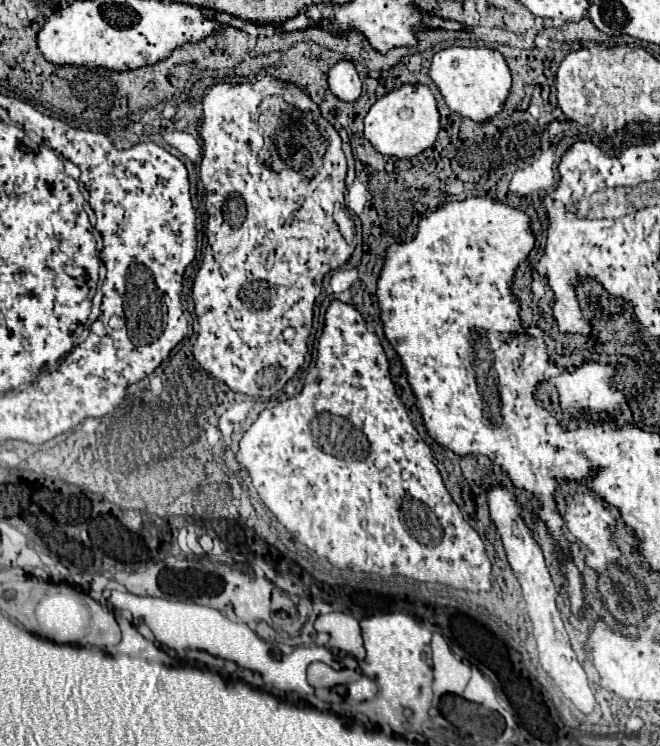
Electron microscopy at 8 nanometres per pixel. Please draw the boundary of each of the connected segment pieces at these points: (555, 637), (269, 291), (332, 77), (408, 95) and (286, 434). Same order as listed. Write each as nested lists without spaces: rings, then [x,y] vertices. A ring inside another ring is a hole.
[[[491,486],[487,490],[487,500],[489,500],[489,510],[491,510],[491,520],[495,522],[505,552],[507,552],[507,560],[523,588],[523,596],[527,602],[527,610],[529,610],[529,618],[533,622],[533,634],[539,646],[539,662],[543,666],[543,670],[553,678],[553,682],[559,686],[559,690],[583,712],[583,714],[591,714],[593,706],[595,706],[595,696],[591,692],[591,686],[587,682],[585,670],[583,666],[577,662],[577,656],[569,644],[569,636],[565,632],[563,620],[559,616],[557,604],[555,604],[555,586],[553,580],[549,576],[549,570],[545,566],[543,560],[543,552],[537,546],[537,542],[531,536],[531,530],[527,528],[527,524],[521,518],[521,506],[515,500],[515,496],[503,488],[503,486]]]
[[[265,76],[261,78],[259,82],[255,84],[239,84],[239,86],[231,86],[231,84],[215,84],[207,90],[207,94],[203,96],[203,122],[197,126],[203,142],[205,142],[205,152],[203,152],[203,164],[201,164],[201,182],[207,190],[207,200],[205,200],[205,208],[207,208],[207,246],[205,246],[205,258],[203,258],[203,264],[195,276],[195,282],[193,282],[193,302],[195,302],[195,314],[197,314],[197,320],[199,320],[199,334],[197,334],[197,340],[193,344],[193,358],[199,362],[199,366],[213,374],[217,380],[225,382],[233,392],[241,392],[241,394],[249,394],[249,396],[259,396],[259,398],[269,398],[273,394],[277,394],[285,382],[289,378],[295,376],[295,372],[303,366],[305,362],[305,354],[307,354],[307,338],[311,334],[311,322],[313,322],[313,304],[315,304],[315,298],[319,296],[321,292],[321,280],[327,272],[339,268],[341,264],[345,264],[349,258],[351,258],[351,244],[347,244],[343,240],[343,236],[339,234],[339,228],[337,224],[333,222],[333,208],[337,202],[343,202],[343,194],[345,194],[345,174],[347,174],[347,162],[345,162],[345,154],[341,150],[341,138],[337,134],[337,130],[321,116],[317,104],[303,92],[299,90],[297,86],[291,86],[291,84],[281,84],[279,82],[279,88],[277,88],[277,80],[273,80],[271,76]],[[273,96],[279,96],[287,106],[291,106],[289,112],[295,112],[291,114],[291,120],[283,120],[285,126],[301,126],[299,130],[293,130],[287,134],[287,130],[283,132],[283,140],[289,142],[283,146],[283,156],[281,156],[281,146],[277,146],[277,160],[275,164],[267,164],[259,158],[259,150],[263,148],[265,140],[263,140],[263,134],[259,132],[259,122],[257,122],[257,110],[259,110],[259,104],[267,98],[273,98]],[[291,326],[295,328],[295,340],[293,344],[287,344],[283,340],[283,330]]]
[[[337,62],[327,74],[329,90],[343,102],[353,102],[361,96],[361,80],[351,62]]]
[[[405,84],[383,98],[379,98],[365,116],[363,136],[373,144],[373,148],[385,156],[397,156],[403,160],[415,158],[423,150],[435,144],[439,132],[439,110],[435,96],[423,84]]]
[[[331,300],[327,312],[325,312],[325,326],[323,334],[319,338],[317,346],[317,380],[304,385],[303,390],[285,400],[277,402],[273,408],[265,408],[259,418],[251,424],[251,428],[243,434],[239,440],[239,452],[237,462],[251,474],[251,484],[257,490],[259,498],[265,502],[265,506],[277,516],[277,520],[287,528],[287,532],[295,538],[301,536],[301,544],[311,548],[317,556],[327,558],[337,568],[349,568],[349,570],[361,570],[361,572],[373,572],[379,576],[407,576],[419,582],[439,582],[445,586],[453,586],[467,592],[489,592],[491,590],[491,560],[485,552],[485,544],[479,538],[479,534],[465,522],[459,506],[453,502],[451,494],[447,494],[447,488],[441,480],[441,474],[437,466],[433,464],[431,448],[425,444],[425,440],[417,434],[415,426],[411,424],[411,418],[395,394],[395,386],[389,376],[389,364],[383,352],[383,346],[379,338],[365,328],[365,320],[359,314],[359,310],[347,302]]]

